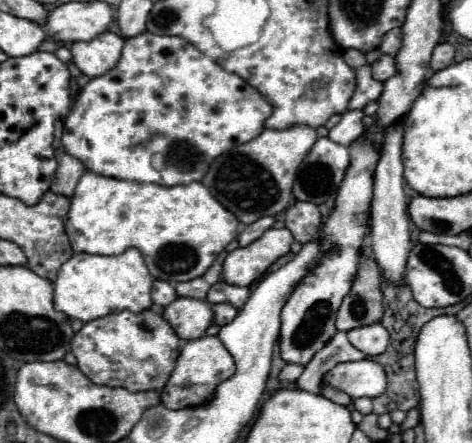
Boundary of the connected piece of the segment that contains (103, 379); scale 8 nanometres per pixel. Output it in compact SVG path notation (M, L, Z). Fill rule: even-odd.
M152 309L142 311L142 313L132 313L132 311L120 311L120 313L110 313L106 317L94 319L86 323L72 339L70 351L74 353L78 361L78 369L96 385L104 387L124 387L132 393L138 391L162 391L178 357L178 347L180 347L180 337L174 333L174 329Z

